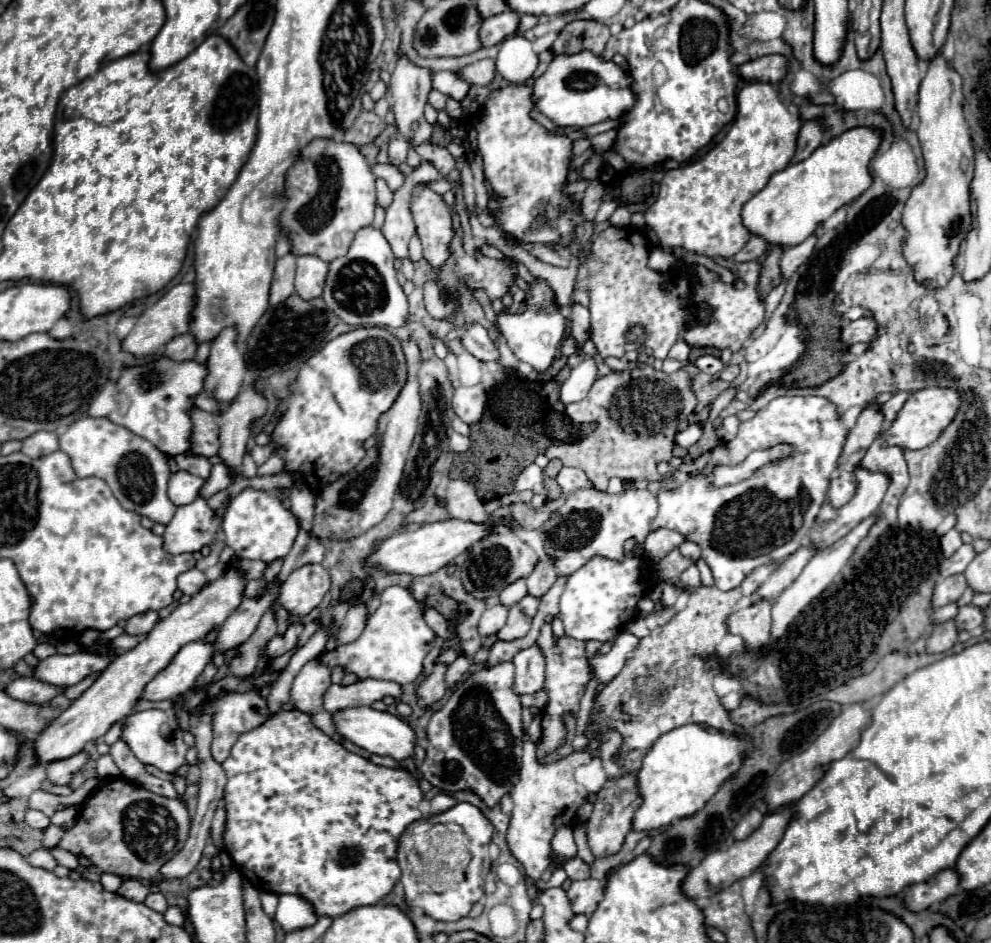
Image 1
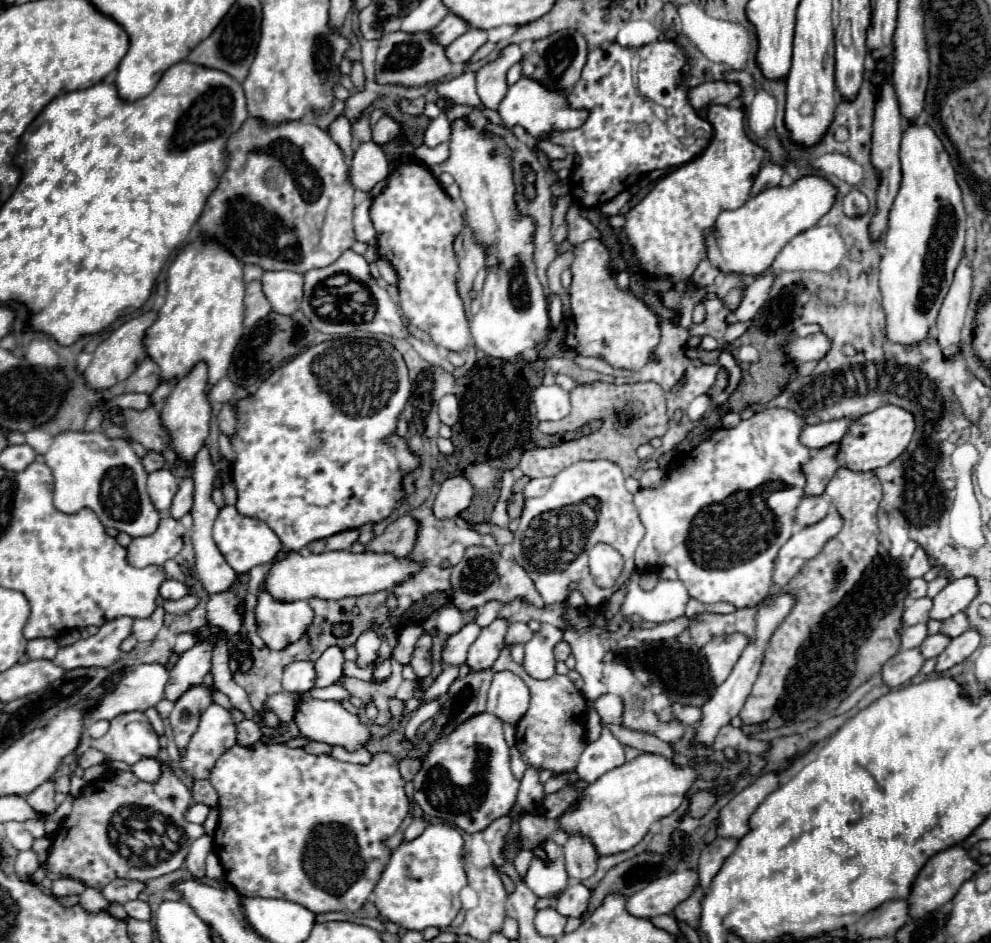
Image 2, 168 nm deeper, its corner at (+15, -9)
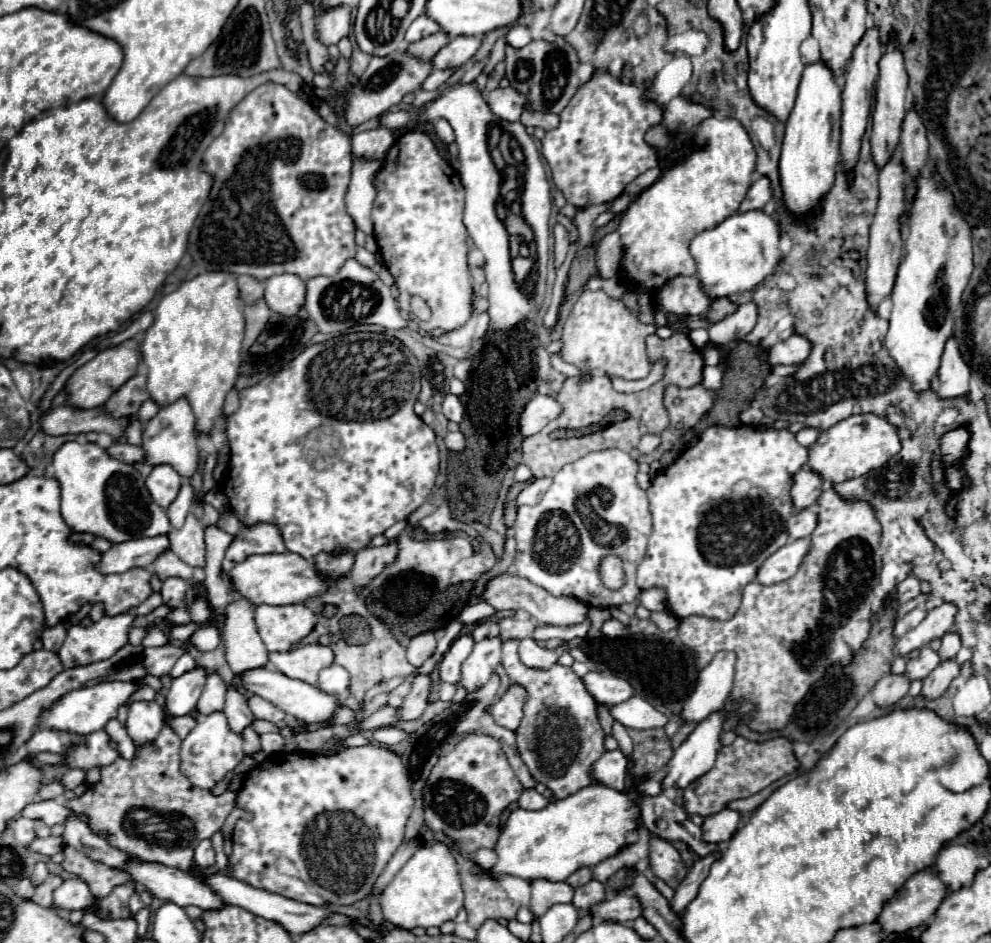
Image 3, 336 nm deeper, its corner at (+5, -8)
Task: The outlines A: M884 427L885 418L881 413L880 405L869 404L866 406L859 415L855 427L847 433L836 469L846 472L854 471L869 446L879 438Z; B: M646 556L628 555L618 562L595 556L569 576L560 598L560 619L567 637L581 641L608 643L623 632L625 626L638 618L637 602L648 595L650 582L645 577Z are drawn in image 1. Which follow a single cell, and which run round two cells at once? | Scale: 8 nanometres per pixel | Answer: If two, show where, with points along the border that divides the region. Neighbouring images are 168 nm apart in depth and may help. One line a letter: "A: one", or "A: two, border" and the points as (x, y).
A: one
B: one

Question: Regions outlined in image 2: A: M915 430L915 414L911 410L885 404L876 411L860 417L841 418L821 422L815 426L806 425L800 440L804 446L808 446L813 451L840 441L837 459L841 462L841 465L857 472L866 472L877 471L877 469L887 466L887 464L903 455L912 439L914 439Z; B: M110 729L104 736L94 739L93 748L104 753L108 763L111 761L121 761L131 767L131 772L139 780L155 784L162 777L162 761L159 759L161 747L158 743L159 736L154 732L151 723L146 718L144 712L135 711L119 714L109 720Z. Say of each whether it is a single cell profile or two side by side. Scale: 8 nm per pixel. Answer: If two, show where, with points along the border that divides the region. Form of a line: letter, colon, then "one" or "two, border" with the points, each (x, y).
A: two, border (857, 417), (847, 432), (838, 440)
B: two, border (158, 759), (146, 757), (140, 759), (131, 767)

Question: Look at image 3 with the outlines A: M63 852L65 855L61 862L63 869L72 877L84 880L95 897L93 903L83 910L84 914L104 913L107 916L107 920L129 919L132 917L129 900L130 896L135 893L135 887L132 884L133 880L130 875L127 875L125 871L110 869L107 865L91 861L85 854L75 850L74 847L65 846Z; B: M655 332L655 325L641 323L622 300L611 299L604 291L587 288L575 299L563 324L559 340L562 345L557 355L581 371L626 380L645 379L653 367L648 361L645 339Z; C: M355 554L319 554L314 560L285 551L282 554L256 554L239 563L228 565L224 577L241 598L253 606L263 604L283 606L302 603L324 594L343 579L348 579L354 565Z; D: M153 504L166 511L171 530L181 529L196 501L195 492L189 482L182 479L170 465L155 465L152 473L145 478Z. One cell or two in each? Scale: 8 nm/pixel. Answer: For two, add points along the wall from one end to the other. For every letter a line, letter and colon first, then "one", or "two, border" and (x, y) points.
A: two, border (131, 883), (118, 884), (104, 896), (97, 896), (95, 898)
B: one
C: two, border (312, 561), (314, 571), (332, 583)
D: two, border (182, 480), (176, 496), (165, 510)

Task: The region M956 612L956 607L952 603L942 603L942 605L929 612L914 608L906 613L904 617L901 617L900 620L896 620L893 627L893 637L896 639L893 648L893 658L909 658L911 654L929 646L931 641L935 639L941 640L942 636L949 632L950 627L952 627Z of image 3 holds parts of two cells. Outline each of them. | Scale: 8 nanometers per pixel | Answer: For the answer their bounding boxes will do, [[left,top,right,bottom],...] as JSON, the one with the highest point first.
[[893,603,956,658],[893,608,928,639]]

